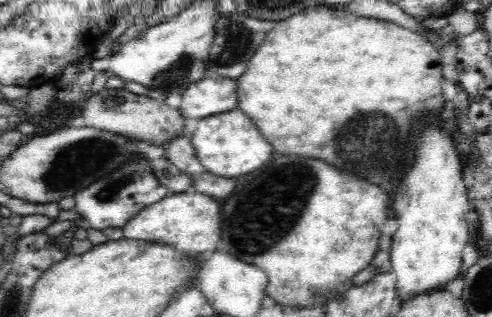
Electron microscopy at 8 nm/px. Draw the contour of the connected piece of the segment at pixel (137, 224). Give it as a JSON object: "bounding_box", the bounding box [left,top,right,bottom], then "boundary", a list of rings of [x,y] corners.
{"bounding_box":[122,193,221,257],"boundary":[[[169,193],[167,197],[139,211],[122,228],[124,239],[165,244],[187,257],[197,256],[203,251],[213,252],[221,247],[217,245],[221,239],[221,203],[201,193]]]}

